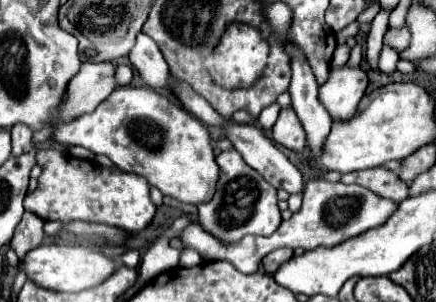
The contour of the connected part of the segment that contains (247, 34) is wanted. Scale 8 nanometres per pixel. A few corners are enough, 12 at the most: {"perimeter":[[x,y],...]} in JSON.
{"perimeter":[[231,21],[211,53],[221,87],[251,87],[265,71],[269,43]]}

